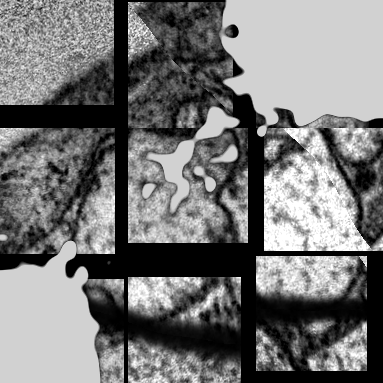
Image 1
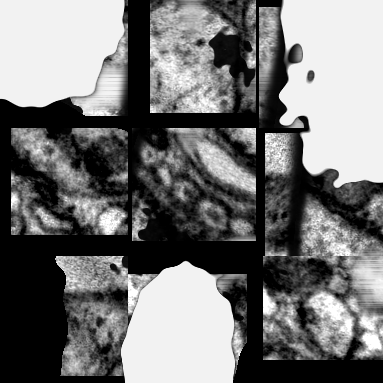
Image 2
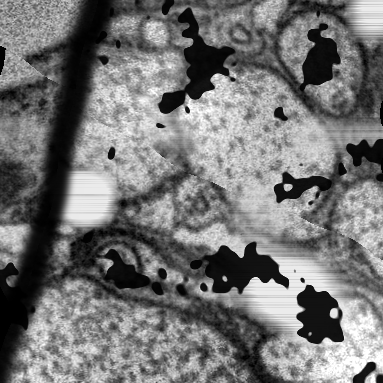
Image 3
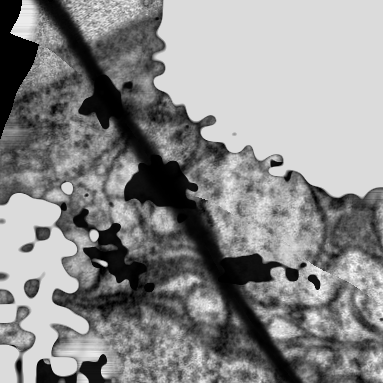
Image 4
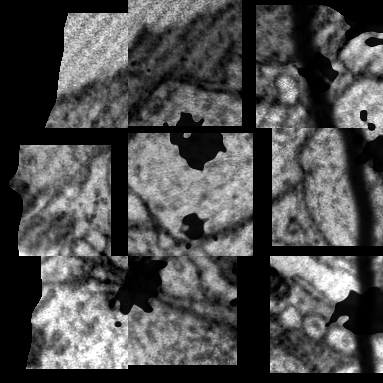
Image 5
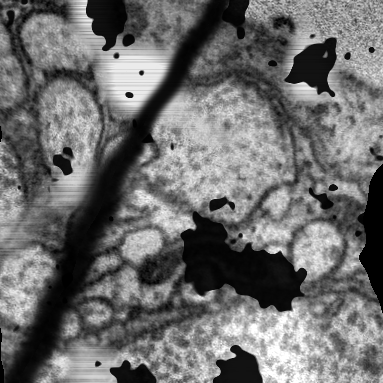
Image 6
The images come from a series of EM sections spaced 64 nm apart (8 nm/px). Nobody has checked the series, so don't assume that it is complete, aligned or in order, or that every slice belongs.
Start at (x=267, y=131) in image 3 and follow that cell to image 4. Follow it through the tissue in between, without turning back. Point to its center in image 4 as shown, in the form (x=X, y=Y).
(x=247, y=206)

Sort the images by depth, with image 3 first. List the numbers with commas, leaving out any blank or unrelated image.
3, 5, 2, 6, 1, 4

